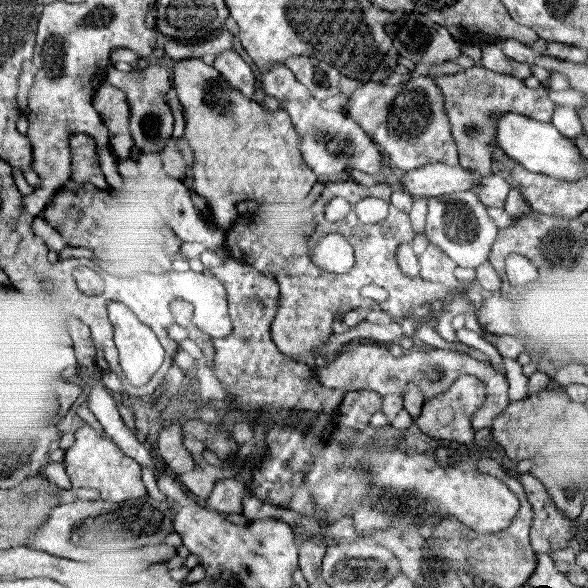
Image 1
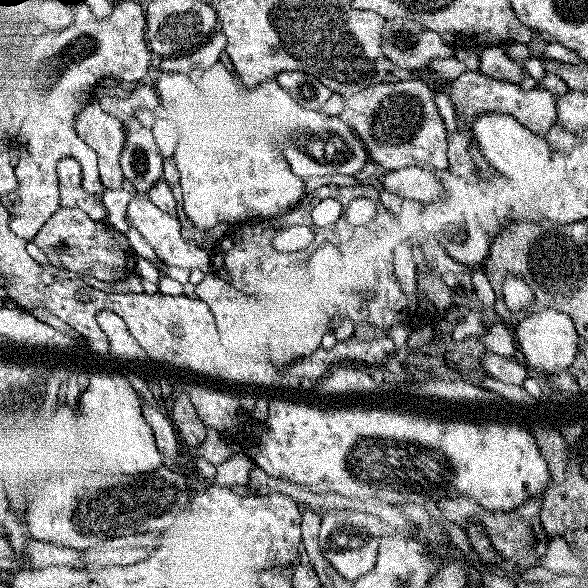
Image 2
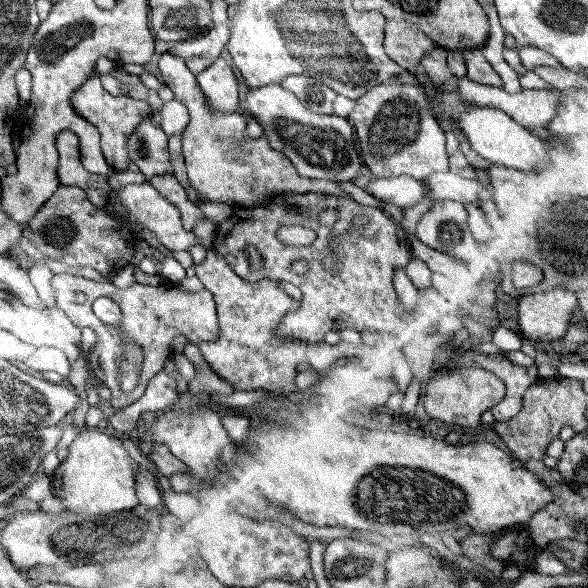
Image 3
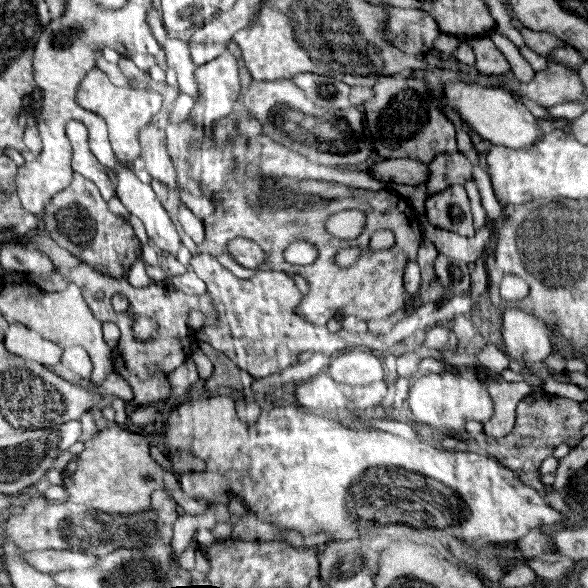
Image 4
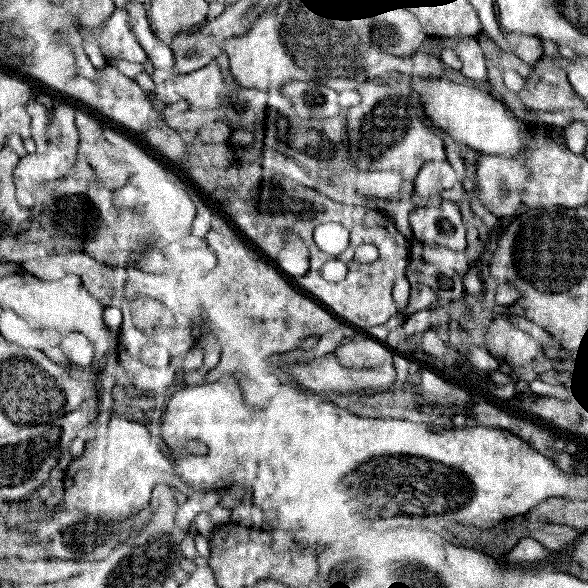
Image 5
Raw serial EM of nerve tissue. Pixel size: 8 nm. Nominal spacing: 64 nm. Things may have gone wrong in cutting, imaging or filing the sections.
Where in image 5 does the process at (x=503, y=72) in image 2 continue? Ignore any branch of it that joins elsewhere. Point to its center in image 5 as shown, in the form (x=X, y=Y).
(x=474, y=66)

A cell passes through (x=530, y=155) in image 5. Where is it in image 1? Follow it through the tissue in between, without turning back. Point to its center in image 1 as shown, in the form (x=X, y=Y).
(x=548, y=196)

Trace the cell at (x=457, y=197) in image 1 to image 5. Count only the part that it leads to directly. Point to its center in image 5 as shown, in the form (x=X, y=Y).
(x=444, y=226)

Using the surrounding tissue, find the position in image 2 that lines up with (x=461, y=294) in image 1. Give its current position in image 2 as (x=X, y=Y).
(x=456, y=306)

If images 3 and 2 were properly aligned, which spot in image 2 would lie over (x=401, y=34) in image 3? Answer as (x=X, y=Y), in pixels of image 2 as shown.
(x=400, y=33)

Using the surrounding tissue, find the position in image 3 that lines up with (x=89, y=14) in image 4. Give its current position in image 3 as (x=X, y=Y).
(x=82, y=19)

